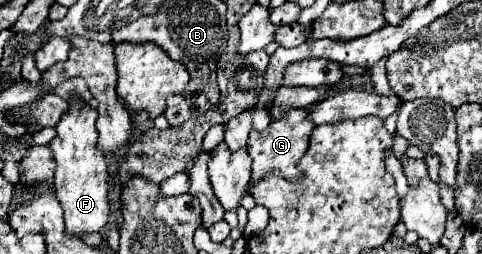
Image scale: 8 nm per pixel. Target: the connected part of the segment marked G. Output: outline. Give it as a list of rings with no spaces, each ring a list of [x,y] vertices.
[[[289,110],[285,114],[285,118],[273,120],[265,130],[251,132],[251,138],[249,138],[249,154],[253,158],[251,184],[257,184],[263,178],[263,174],[271,168],[281,170],[287,180],[297,182],[301,178],[301,174],[297,170],[297,162],[307,152],[309,136],[311,136],[311,130],[315,128],[315,124],[311,120],[307,120],[307,114],[309,114],[309,110]]]

